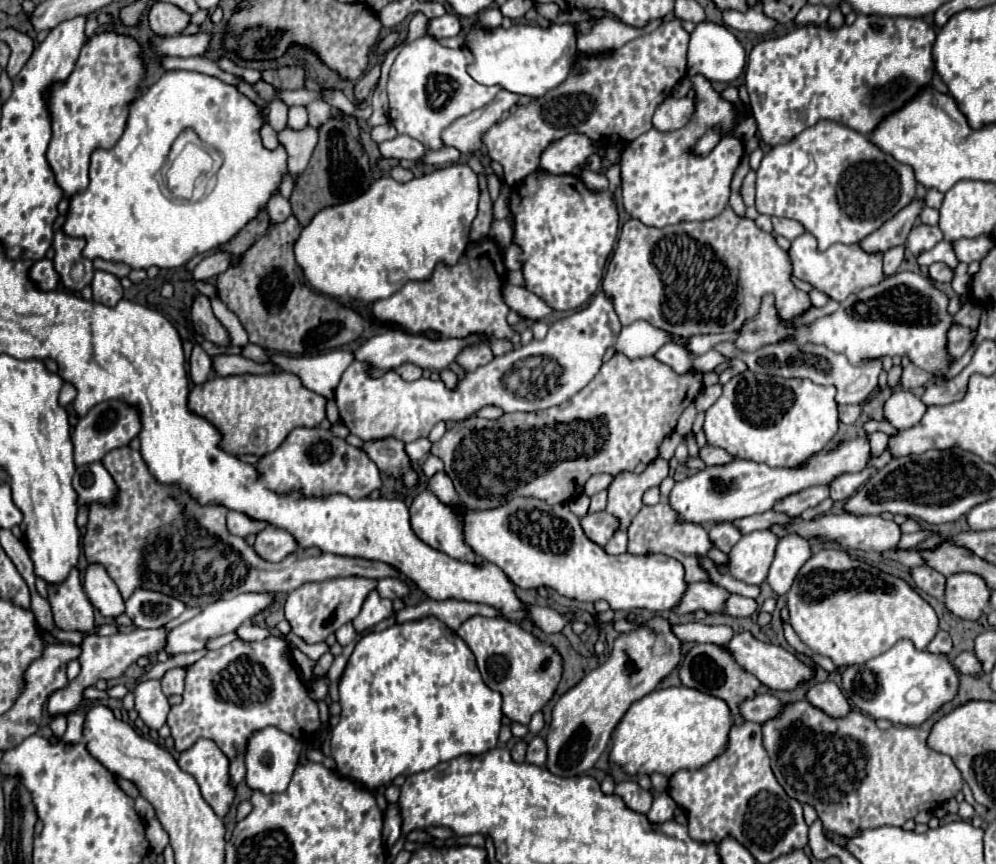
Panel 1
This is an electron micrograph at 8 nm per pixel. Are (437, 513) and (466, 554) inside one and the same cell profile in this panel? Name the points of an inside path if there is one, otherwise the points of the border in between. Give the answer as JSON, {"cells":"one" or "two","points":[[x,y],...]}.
{"cells":"one","points":[[450,535]]}

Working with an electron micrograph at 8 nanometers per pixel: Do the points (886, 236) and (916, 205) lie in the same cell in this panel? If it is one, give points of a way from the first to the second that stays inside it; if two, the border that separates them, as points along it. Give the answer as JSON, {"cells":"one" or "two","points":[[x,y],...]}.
{"cells":"one","points":[[900,222]]}

